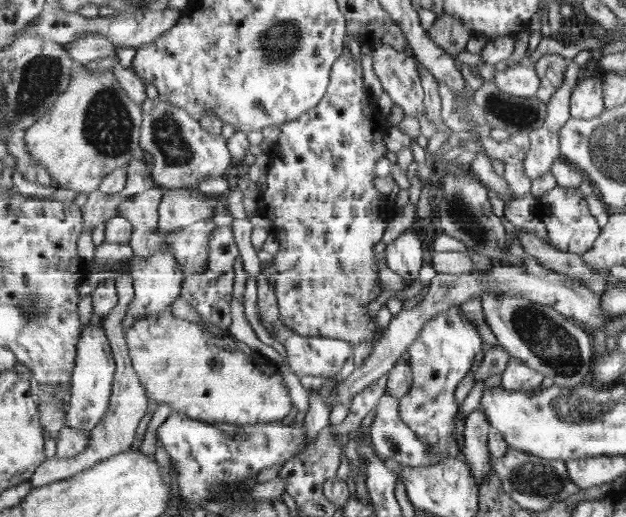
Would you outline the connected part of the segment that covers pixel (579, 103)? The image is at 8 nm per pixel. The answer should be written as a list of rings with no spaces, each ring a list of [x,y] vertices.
[[[598,78],[582,80],[572,93],[571,117],[593,120],[601,116],[605,110],[602,80]]]

